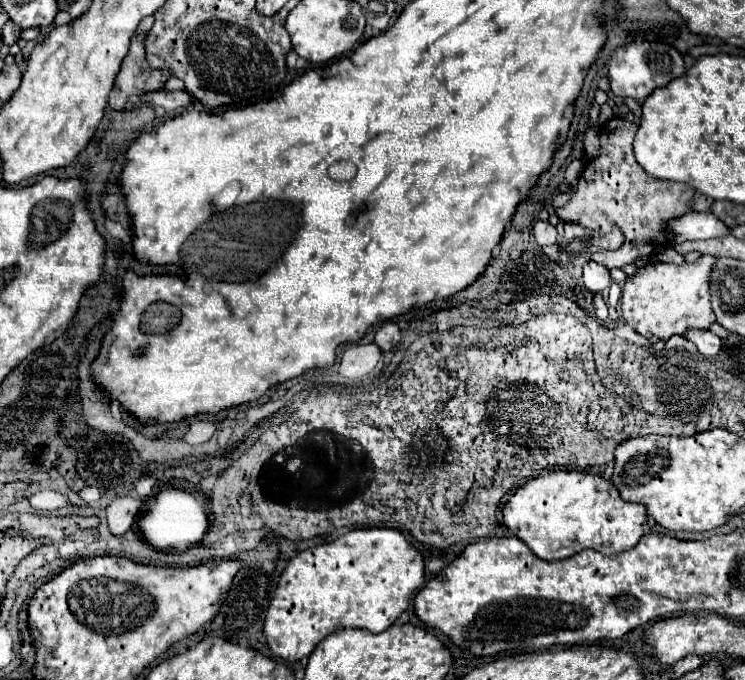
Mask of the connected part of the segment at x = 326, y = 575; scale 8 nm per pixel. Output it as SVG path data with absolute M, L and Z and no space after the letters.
M357 528L357 530L351 530L351 532L347 532L345 536L333 540L333 542L329 542L329 544L313 546L313 548L309 548L309 550L297 554L297 556L287 564L287 568L281 572L279 584L277 584L277 590L275 590L275 596L273 596L273 600L271 600L271 606L267 608L267 616L265 616L265 624L263 624L263 632L265 632L265 638L267 638L267 646L269 646L269 650L271 650L275 656L283 658L285 662L297 662L297 660L301 660L303 656L309 656L309 654L313 652L313 648L315 648L325 636L329 636L329 634L333 634L333 632L337 632L337 630L343 630L343 628L363 628L363 630L369 630L369 632L379 634L379 632L387 630L387 628L407 610L411 598L415 596L415 592L417 592L421 586L423 586L423 558L421 558L421 554L405 540L403 532L391 530L391 528Z

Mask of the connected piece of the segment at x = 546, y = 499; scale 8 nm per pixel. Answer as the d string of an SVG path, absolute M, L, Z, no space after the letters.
M555 470L545 476L529 480L507 500L503 508L503 522L541 560L565 560L585 548L593 548L601 554L615 556L633 548L639 542L639 538L647 532L645 506L621 500L615 486L603 480L601 476L589 472L573 472L573 470L571 472Z

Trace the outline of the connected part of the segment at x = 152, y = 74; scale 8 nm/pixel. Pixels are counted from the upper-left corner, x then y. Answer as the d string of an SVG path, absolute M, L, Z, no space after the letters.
M153 16L145 18L139 26L137 32L133 34L131 40L131 50L125 56L121 64L121 72L115 78L115 86L109 94L109 108L113 110L123 110L125 102L133 94L145 94L153 90L161 90L165 82L171 78L171 72L167 68L157 70L151 68L147 58L145 58L145 36L149 34L153 26Z

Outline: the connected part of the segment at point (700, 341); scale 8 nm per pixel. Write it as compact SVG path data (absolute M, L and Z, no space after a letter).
M689 330L687 332L687 338L689 342L693 342L699 350L701 356L717 356L723 348L723 340L719 336L715 336L713 332L705 332L705 330Z

